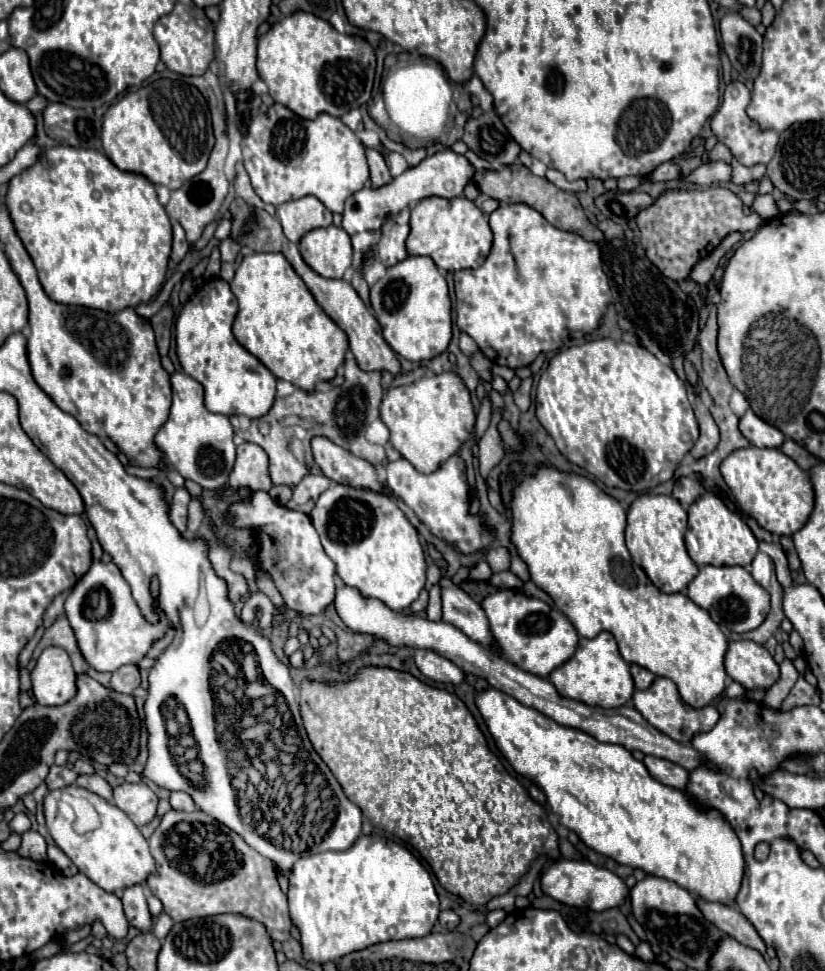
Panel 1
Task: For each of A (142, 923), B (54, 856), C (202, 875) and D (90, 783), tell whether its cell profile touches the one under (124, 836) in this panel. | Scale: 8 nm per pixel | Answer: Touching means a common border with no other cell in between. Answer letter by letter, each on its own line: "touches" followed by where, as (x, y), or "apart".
A: touches (129, 886)
B: touches (67, 856)
C: touches (153, 861)
D: touches (93, 792)

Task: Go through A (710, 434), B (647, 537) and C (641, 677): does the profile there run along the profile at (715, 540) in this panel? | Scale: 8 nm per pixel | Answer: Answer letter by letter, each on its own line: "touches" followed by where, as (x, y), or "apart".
A: apart
B: touches (684, 541)
C: apart

